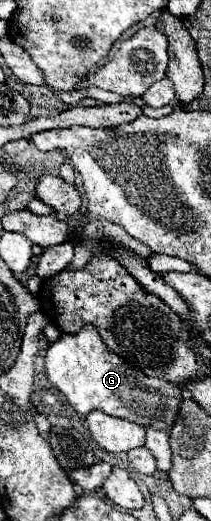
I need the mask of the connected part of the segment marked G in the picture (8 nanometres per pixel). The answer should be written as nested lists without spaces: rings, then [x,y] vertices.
[[[89,323],[75,335],[61,333],[59,339],[47,347],[45,373],[79,415],[101,409],[107,415],[131,419],[135,423],[141,423],[143,427],[151,425],[169,431],[183,399],[183,393],[177,385],[147,377],[143,375],[143,371],[131,367],[121,357],[111,353],[103,343],[99,331]]]

